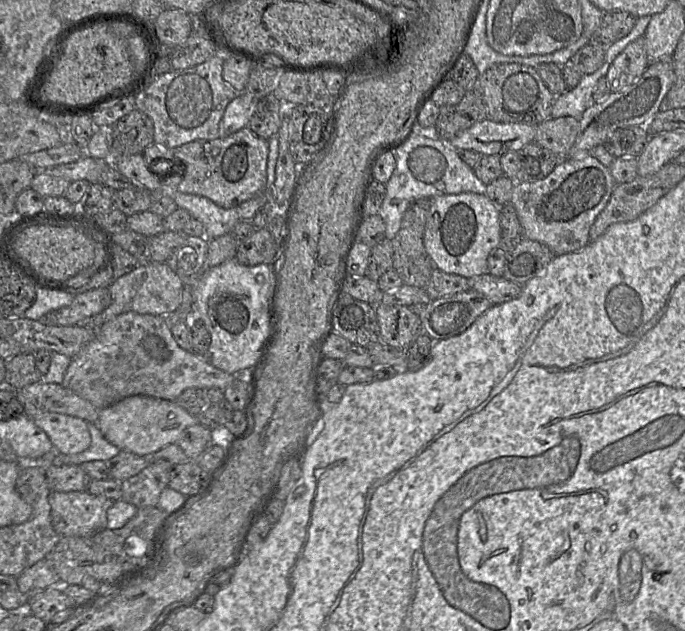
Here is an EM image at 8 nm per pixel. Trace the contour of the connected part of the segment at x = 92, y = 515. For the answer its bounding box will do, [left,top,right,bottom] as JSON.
[48,491,114,536]

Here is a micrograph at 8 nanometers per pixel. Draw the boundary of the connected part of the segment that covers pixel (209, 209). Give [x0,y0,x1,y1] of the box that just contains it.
[166,190,240,240]

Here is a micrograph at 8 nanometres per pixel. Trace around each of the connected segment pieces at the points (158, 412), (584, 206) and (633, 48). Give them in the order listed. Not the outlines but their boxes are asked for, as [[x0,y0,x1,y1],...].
[[96,395,197,457],[510,154,616,256],[606,37,649,92]]

